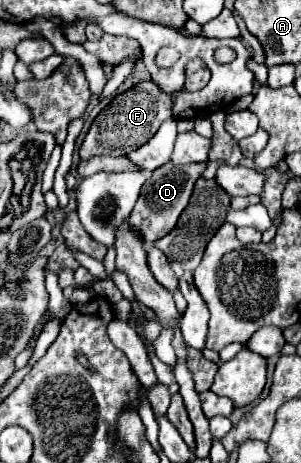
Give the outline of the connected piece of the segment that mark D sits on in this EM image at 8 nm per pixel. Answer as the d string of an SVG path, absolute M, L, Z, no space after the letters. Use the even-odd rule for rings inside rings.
M172 162L160 166L158 170L152 172L152 176L144 182L142 186L142 194L128 218L128 222L134 226L134 230L138 230L142 234L142 240L146 244L154 244L158 238L164 238L166 232L174 230L182 210L186 208L194 182L198 180L198 176L204 172L206 164L188 164L188 166L176 166Z

